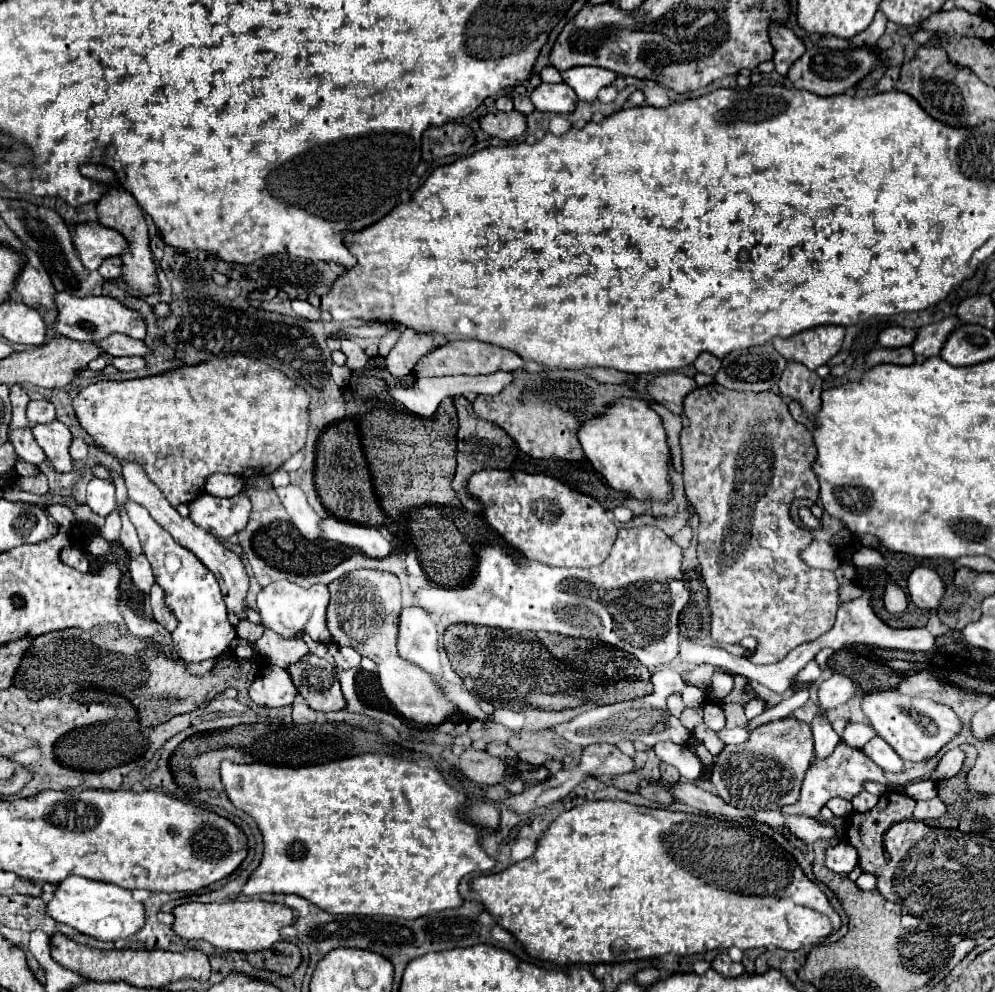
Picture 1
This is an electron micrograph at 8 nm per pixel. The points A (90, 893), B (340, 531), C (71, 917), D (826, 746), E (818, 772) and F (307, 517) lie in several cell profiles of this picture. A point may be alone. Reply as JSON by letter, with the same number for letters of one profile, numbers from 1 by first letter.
{"A":1,"B":2,"C":1,"D":3,"E":4,"F":5}

